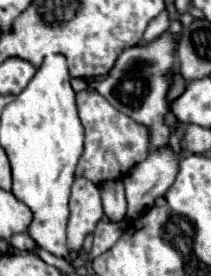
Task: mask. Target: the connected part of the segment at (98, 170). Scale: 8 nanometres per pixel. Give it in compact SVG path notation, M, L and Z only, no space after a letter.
M86 88L78 92L76 106L86 132L84 152L76 166L76 176L84 176L92 180L96 186L106 180L120 180L138 162L142 162L148 156L148 146L150 146L148 128L134 122L130 116L114 110L114 106L110 106L110 102L106 102L106 98L102 98L96 90Z

